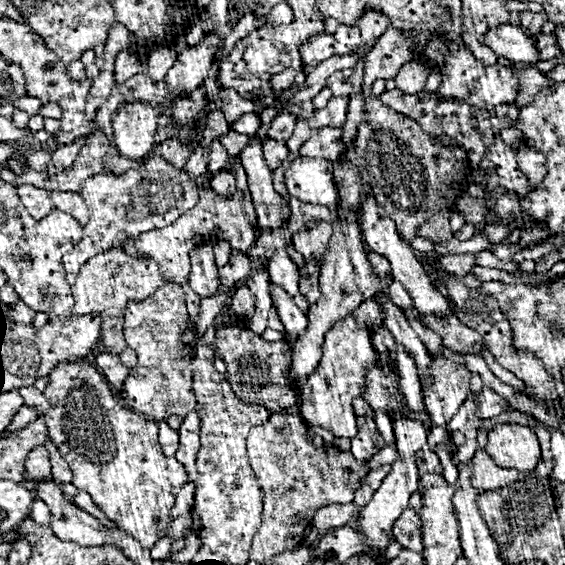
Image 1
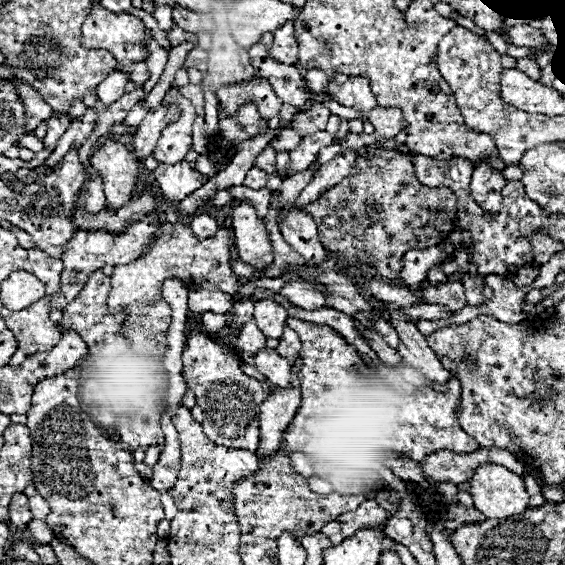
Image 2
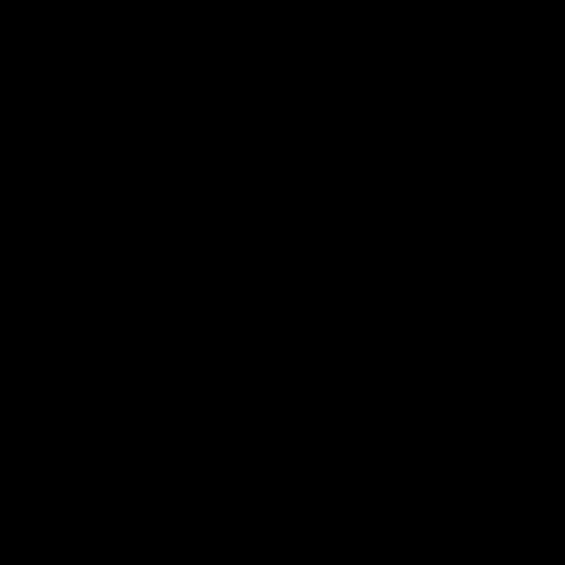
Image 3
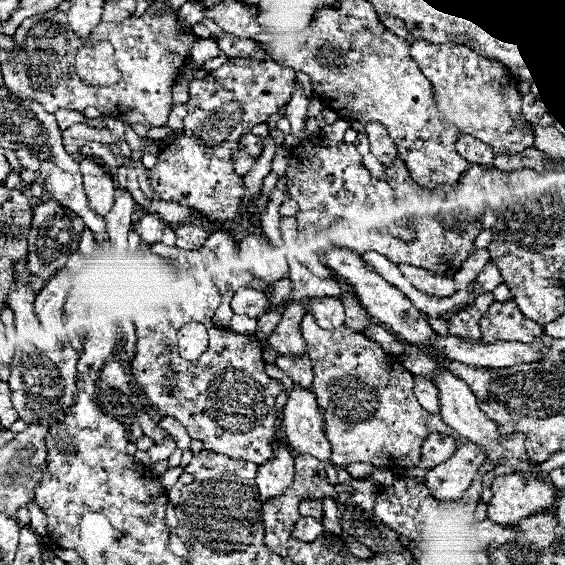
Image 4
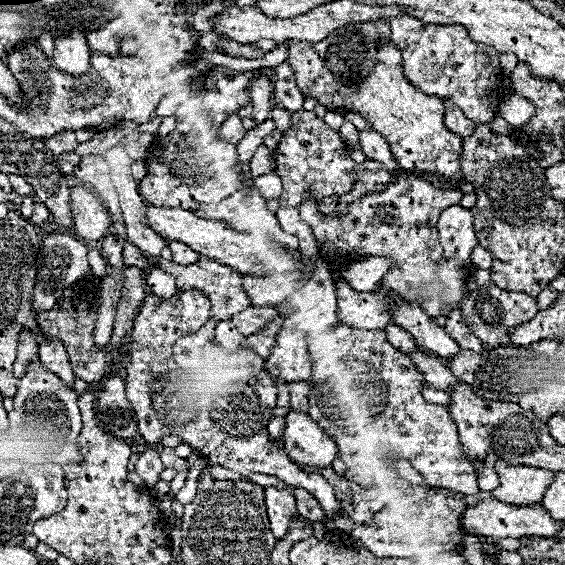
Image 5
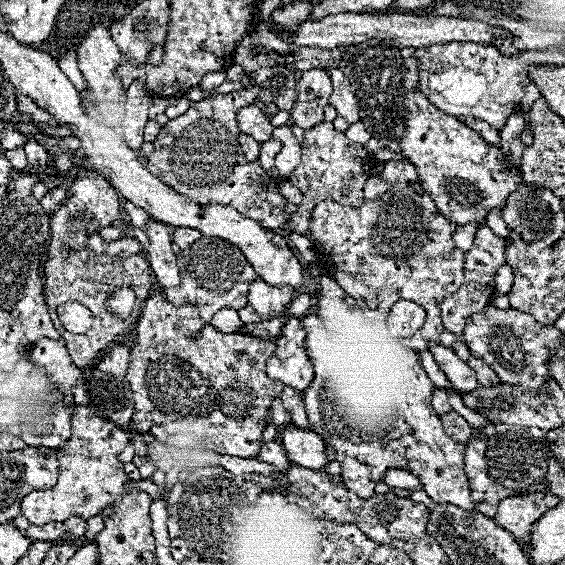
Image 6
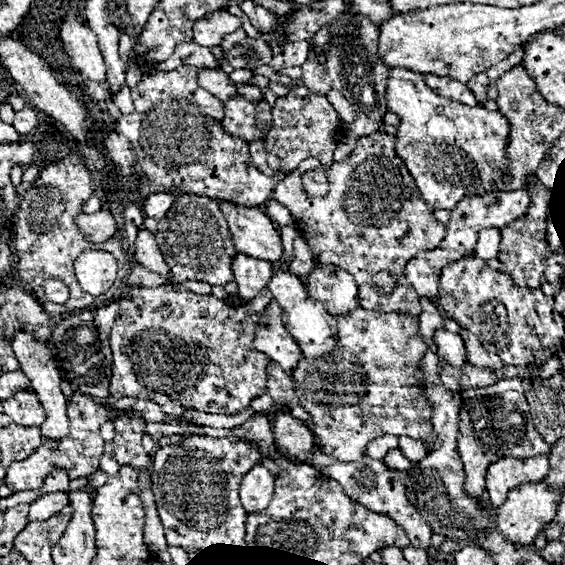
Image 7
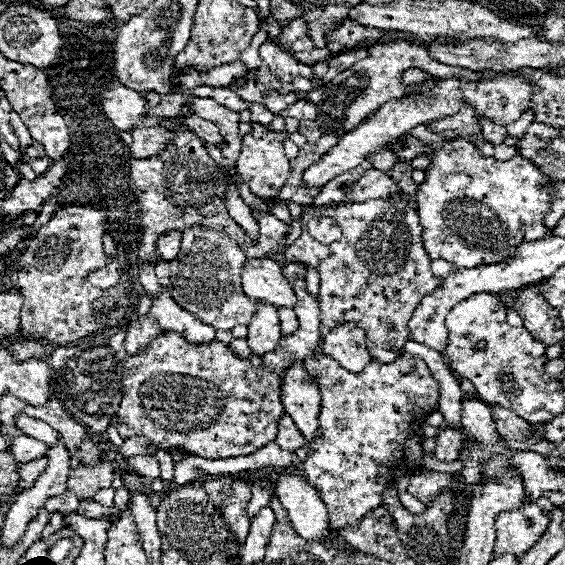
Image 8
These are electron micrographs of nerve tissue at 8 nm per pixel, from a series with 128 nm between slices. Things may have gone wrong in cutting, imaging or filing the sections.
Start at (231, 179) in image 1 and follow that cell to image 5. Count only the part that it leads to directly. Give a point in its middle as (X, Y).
(182, 254)

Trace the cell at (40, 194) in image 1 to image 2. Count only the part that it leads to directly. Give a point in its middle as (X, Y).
(24, 239)

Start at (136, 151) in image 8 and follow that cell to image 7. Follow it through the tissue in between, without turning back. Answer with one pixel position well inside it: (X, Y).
(124, 101)

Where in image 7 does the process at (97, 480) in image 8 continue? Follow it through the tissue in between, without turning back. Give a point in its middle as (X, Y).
(78, 452)

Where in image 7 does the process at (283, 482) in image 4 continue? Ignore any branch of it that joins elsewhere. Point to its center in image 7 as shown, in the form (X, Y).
(256, 489)

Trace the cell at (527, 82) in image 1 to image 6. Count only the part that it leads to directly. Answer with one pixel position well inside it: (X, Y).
(475, 80)

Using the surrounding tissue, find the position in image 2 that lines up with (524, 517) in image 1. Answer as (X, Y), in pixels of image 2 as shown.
(501, 558)

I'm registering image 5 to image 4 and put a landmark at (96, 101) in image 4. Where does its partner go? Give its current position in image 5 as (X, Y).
(86, 120)

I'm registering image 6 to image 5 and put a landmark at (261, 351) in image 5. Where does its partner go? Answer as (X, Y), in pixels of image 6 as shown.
(261, 342)

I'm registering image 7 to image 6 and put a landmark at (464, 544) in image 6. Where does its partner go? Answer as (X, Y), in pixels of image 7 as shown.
(446, 506)

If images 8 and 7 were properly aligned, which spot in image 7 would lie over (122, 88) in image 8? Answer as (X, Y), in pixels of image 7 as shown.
(104, 51)

